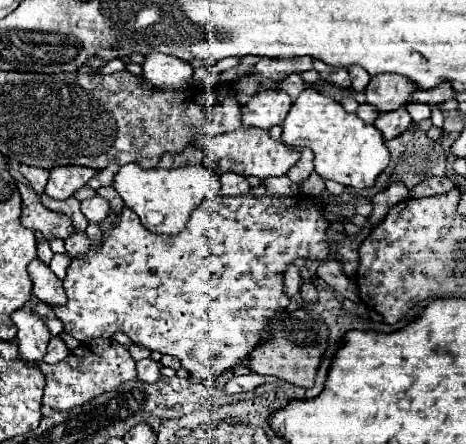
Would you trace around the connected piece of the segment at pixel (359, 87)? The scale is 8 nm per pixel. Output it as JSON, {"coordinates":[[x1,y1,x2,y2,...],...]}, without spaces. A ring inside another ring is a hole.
{"coordinates":[[350,66,348,72,350,72,352,88,354,88,356,92,362,92,362,90,366,88,366,84,370,82,370,74,368,74,364,68,360,68,360,66]]}

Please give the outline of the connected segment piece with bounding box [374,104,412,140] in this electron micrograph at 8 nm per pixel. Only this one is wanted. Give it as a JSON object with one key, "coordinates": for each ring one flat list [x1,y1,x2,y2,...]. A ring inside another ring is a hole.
{"coordinates":[[406,104,400,106,400,108,394,110,394,112,380,114,380,116,376,118,376,122,374,122,374,126,382,132,384,140,390,140,390,138,400,136,410,124,412,124,412,116,408,114]]}

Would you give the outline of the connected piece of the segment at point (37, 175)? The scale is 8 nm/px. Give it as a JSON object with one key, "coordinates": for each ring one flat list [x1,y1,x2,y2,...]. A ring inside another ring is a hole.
{"coordinates":[[22,164,22,166,20,166,20,172,24,174,24,178,30,182,30,186,32,186,36,192,42,192,42,190,44,190,46,180,48,180,48,172,46,172,44,168]]}

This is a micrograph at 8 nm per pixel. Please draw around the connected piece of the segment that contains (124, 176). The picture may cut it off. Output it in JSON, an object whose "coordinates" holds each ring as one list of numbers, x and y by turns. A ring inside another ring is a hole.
{"coordinates":[[126,164,118,170,114,178,114,188,124,198,124,204,132,208,142,224,156,234,176,234,186,228,194,208,202,204,204,198,212,198,220,190,220,180,204,164,186,164,180,168,142,168,138,164]]}

